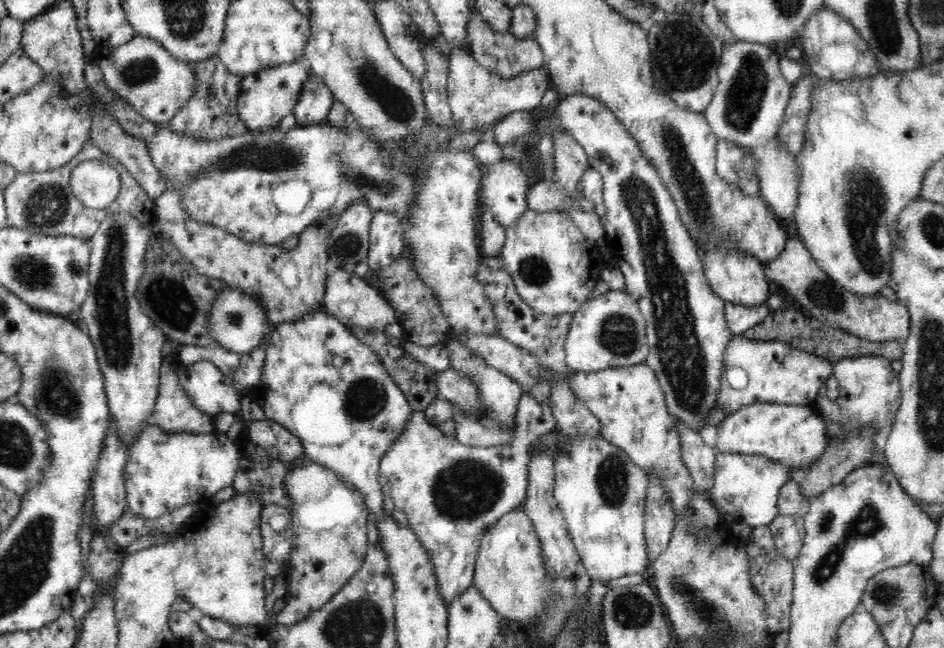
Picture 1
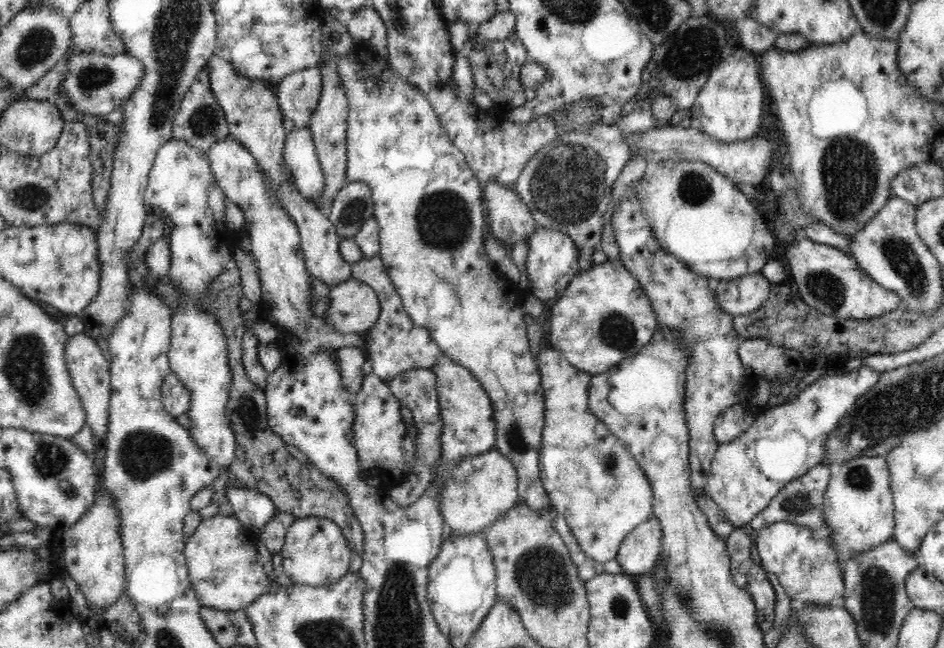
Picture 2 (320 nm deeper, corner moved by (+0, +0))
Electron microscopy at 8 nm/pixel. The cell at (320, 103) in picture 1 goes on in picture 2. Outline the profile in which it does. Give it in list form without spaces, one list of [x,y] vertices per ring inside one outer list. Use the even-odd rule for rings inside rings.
[[[317,66],[297,70],[285,76],[277,85],[277,97],[285,119],[290,119],[295,128],[309,128],[309,122],[318,106],[322,90],[322,75]]]

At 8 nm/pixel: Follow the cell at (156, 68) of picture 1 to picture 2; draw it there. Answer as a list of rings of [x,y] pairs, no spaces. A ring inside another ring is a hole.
[[[72,50],[67,73],[60,83],[58,93],[67,96],[71,105],[78,111],[92,116],[103,116],[114,108],[123,107],[131,92],[139,87],[143,76],[144,65],[126,52],[106,56]]]

